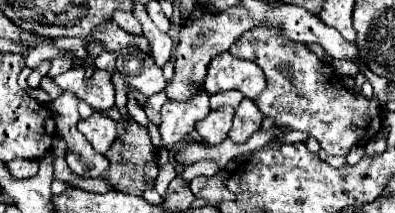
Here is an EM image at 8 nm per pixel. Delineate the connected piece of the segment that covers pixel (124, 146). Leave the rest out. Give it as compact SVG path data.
M111 108L107 112L107 116L111 116L113 120L117 120L117 140L115 144L107 150L107 158L111 162L111 168L103 174L103 178L109 182L109 186L113 190L119 190L119 192L125 192L125 194L135 194L135 196L141 196L143 190L151 188L153 186L153 180L157 176L157 160L155 160L155 148L151 144L151 138L149 138L149 132L145 128L139 128L135 122L129 130L123 130L121 126L121 116L119 116L119 110L117 108Z

